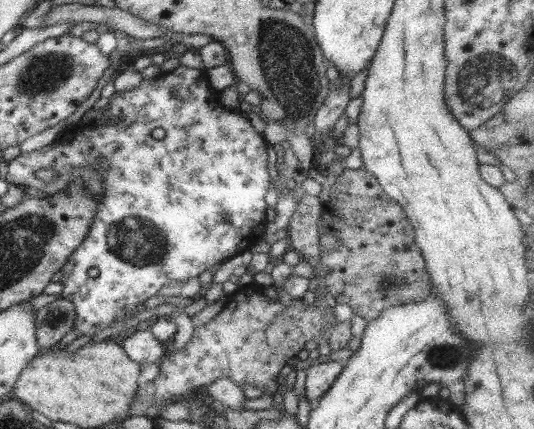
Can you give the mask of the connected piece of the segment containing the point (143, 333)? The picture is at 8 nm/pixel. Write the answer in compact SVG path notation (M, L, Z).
M146 326L139 327L125 335L121 344L127 355L139 365L161 362L165 358L165 349L161 342Z

